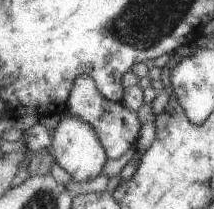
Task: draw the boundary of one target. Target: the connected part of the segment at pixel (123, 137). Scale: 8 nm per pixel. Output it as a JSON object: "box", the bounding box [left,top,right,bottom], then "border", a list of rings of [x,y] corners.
{"box":[62,75,143,159],"border":[[[90,75],[78,76],[74,89],[72,93],[70,93],[69,101],[62,109],[62,113],[66,115],[76,115],[76,117],[88,121],[88,123],[94,127],[94,131],[98,132],[110,159],[118,159],[118,157],[122,157],[130,147],[134,148],[136,141],[138,141],[138,131],[142,129],[143,124],[140,123],[137,111],[132,111],[132,109],[124,107],[123,103],[108,101],[108,99],[100,93],[96,81],[94,81]]]}

